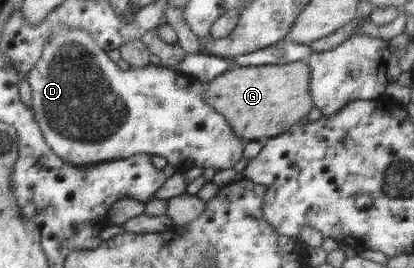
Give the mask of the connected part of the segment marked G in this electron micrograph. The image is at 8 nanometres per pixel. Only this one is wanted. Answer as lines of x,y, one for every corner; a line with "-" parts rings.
304,61
284,65
234,66
208,83
204,101
217,113
223,115
233,134
245,141
262,141
288,132
291,126
306,117
313,108
309,96
310,70

